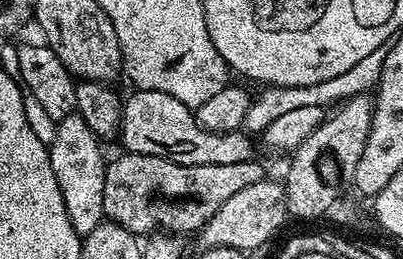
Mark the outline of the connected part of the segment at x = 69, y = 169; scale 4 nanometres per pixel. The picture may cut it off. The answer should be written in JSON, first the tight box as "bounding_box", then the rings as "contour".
{"bounding_box":[49,114,107,237],"contour":[[[70,114],[66,120],[66,140],[55,139],[49,145],[52,174],[56,174],[56,186],[60,186],[60,194],[64,198],[64,210],[68,210],[68,222],[72,222],[72,230],[85,237],[96,230],[104,222],[104,178],[106,177],[107,157],[102,157],[100,138],[92,130],[88,130],[88,122],[76,114]]]}

